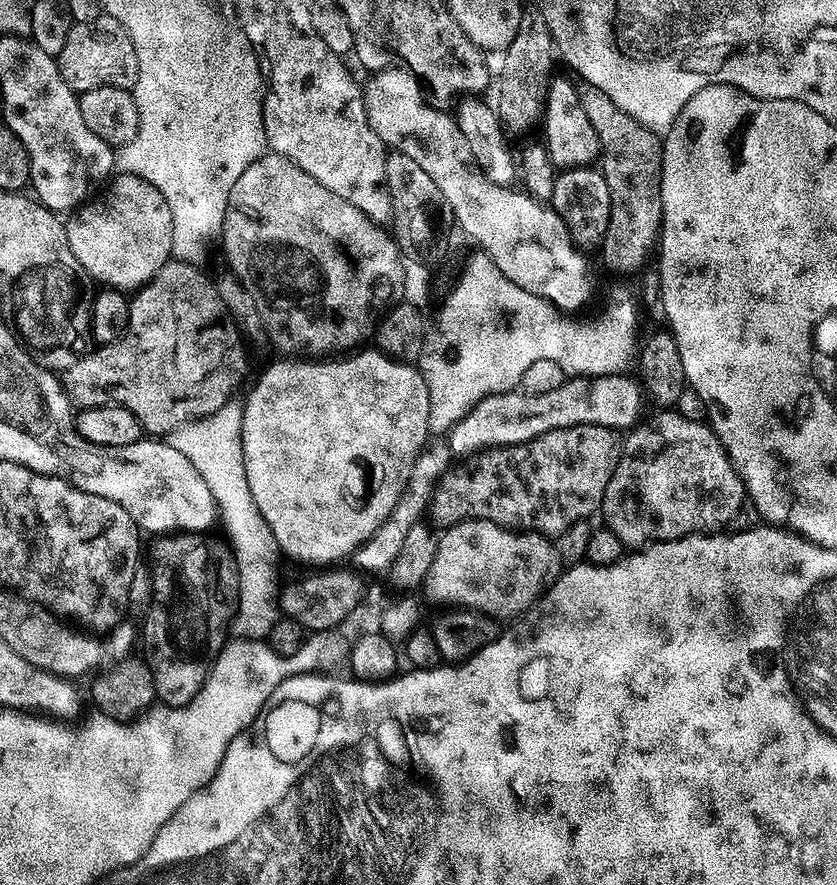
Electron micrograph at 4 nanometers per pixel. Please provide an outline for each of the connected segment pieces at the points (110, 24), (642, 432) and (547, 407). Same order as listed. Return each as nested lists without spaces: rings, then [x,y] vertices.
[[[101,14],[94,22],[73,24],[66,34],[66,46],[62,46],[56,64],[60,67],[66,86],[79,94],[86,90],[98,90],[98,86],[118,86],[131,90],[138,78],[138,54],[134,54],[134,42],[121,20]]]
[[[660,410],[655,414],[657,416],[650,417],[648,421],[645,419],[643,422],[637,423],[623,437],[620,446],[620,457],[614,466],[614,474],[610,474],[610,482],[606,486],[604,501],[600,504],[600,512],[602,517],[604,516],[603,523],[618,536],[625,549],[628,550],[640,550],[649,544],[654,544],[661,540],[681,540],[687,536],[719,533],[721,530],[729,527],[734,516],[738,514],[740,508],[746,503],[746,493],[742,478],[734,470],[734,466],[730,462],[722,442],[716,437],[716,432],[711,424],[707,422],[690,422],[690,418],[682,418],[682,414],[675,410]]]
[[[574,376],[565,379],[558,390],[546,394],[526,394],[519,390],[482,398],[452,427],[451,439],[469,440],[477,449],[524,444],[550,430],[583,424],[604,425],[613,430],[628,430],[641,419],[642,388],[635,379],[619,376]]]

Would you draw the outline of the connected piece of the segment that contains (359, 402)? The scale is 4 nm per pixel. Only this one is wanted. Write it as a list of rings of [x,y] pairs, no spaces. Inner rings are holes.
[[[356,350],[351,354],[345,355],[343,358],[279,358],[260,377],[256,380],[256,385],[248,392],[248,400],[243,401],[244,413],[242,414],[242,454],[246,462],[246,482],[250,486],[250,494],[254,494],[254,502],[258,502],[258,510],[262,510],[262,518],[266,518],[266,522],[270,526],[270,530],[274,530],[274,538],[278,542],[281,553],[285,557],[288,556],[292,560],[301,560],[304,564],[316,564],[312,566],[332,566],[337,562],[344,562],[344,560],[353,555],[356,549],[361,548],[365,542],[372,537],[372,535],[379,530],[382,522],[386,522],[386,518],[394,510],[394,506],[398,502],[398,498],[402,498],[402,490],[406,490],[406,482],[412,473],[414,462],[419,458],[421,452],[424,451],[426,445],[430,440],[430,433],[428,430],[429,418],[429,394],[426,390],[426,384],[420,374],[419,367],[411,364],[402,364],[398,360],[393,360],[390,356],[385,356],[378,350],[371,350],[372,352],[364,352],[365,350]]]

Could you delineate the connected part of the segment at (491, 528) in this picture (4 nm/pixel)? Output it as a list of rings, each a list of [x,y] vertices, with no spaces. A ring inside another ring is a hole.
[[[464,520],[443,529],[442,535],[437,539],[434,562],[430,562],[422,593],[432,604],[448,604],[444,606],[452,610],[471,610],[500,622],[508,622],[523,616],[544,595],[546,585],[550,586],[560,577],[561,571],[560,554],[549,537],[503,528],[485,520]]]

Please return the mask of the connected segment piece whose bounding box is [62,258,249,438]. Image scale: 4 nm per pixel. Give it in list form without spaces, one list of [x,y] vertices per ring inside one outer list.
[[[172,258],[157,271],[156,276],[151,281],[131,297],[128,305],[128,326],[123,335],[113,340],[111,344],[97,347],[97,352],[89,351],[74,361],[69,368],[64,369],[62,383],[64,385],[64,393],[68,396],[69,404],[80,410],[85,408],[107,408],[109,406],[125,408],[126,410],[130,410],[130,414],[134,414],[134,418],[138,418],[141,429],[145,433],[151,434],[156,438],[164,438],[174,431],[174,429],[182,427],[183,424],[187,424],[189,420],[196,420],[201,416],[208,416],[214,410],[223,406],[223,404],[229,403],[232,397],[235,397],[232,395],[235,394],[236,387],[243,382],[244,375],[248,372],[249,349],[246,347],[244,337],[236,329],[236,323],[229,318],[227,310],[224,309],[224,303],[218,294],[215,283],[211,279],[208,281],[207,274],[200,271],[204,270],[201,270],[193,264],[186,264],[181,260]]]

